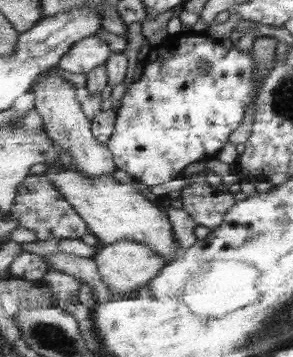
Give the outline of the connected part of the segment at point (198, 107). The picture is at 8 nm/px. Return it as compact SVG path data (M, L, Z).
M194 31L189 34L169 35L160 44L150 48L145 61L142 63L143 72L140 79L129 85L124 93L121 105L116 112L118 119L114 134L106 145L114 154L114 162L118 170L127 172L127 174L132 175L139 183L146 186L161 186L161 184L171 182L172 179L182 178L182 174L187 166L191 166L191 164L195 164L196 162L207 162L210 159L214 159L218 151L223 150L223 146L229 143L231 134L241 126L249 102L251 102L251 99L253 99L253 102L256 102L257 96L261 93L261 87L263 87L262 80L253 81L254 66L250 52L245 53L238 50L236 43L230 43L228 46L222 41L207 36L207 34Z

